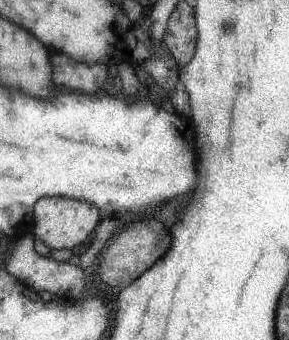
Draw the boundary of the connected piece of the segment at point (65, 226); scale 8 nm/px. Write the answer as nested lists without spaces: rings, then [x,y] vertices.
[[[40,198],[32,212],[32,233],[49,249],[71,249],[92,232],[98,224],[98,210],[88,202],[74,202],[66,198]]]

